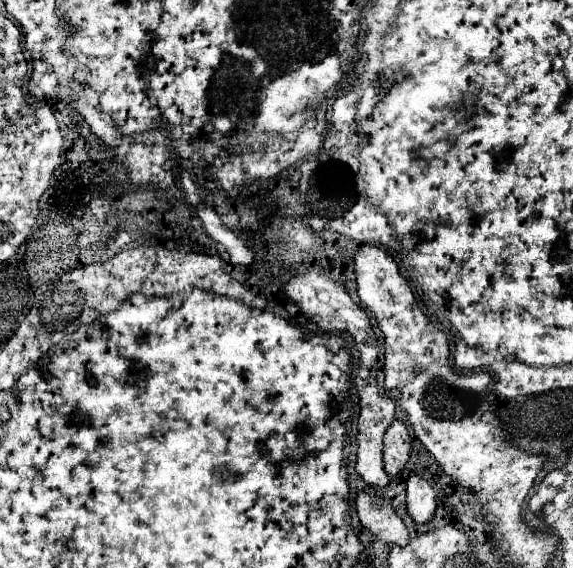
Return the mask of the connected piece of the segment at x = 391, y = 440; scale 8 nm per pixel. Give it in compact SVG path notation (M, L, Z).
M394 419L384 433L384 469L396 477L410 457L410 435L400 419Z

